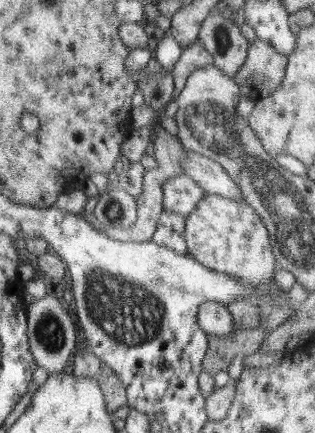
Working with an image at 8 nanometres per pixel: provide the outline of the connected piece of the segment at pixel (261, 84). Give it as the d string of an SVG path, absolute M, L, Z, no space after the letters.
M255 38L248 46L248 54L243 67L233 76L233 81L239 86L239 97L257 100L277 90L286 74L288 56L277 53L271 44Z

